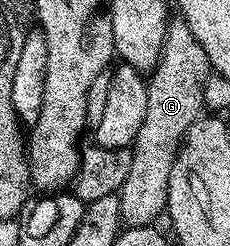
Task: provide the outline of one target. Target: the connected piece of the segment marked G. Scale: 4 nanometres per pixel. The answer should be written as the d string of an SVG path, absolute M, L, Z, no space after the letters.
M180 18L171 19L166 26L158 65L148 76L148 110L129 153L128 176L117 193L122 223L126 228L153 225L154 219L166 212L168 178L182 148L182 140L188 134L188 126L203 115L204 86L211 73L208 54L204 54L204 46L196 42L196 34L188 30L188 22Z

